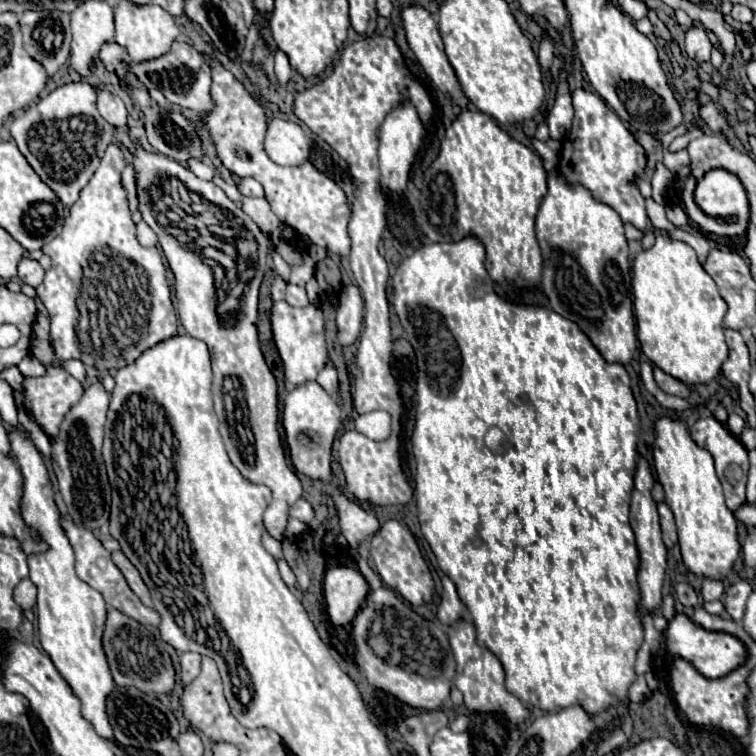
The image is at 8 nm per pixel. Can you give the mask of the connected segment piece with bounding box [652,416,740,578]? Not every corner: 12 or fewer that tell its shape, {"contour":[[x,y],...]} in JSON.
{"contour":[[656,420],[652,464],[684,564],[724,578],[736,518],[712,454],[680,420]]}

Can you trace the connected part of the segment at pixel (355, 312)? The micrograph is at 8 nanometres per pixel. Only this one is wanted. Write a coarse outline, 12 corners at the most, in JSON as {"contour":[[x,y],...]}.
{"contour":[[344,284],[336,326],[342,346],[362,330],[364,300],[354,284]]}

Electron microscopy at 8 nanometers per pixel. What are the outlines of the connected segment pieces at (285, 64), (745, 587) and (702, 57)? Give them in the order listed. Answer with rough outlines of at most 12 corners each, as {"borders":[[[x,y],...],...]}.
{"borders":[[[276,50],[276,78],[286,84],[292,66],[282,50]],[[746,580],[724,592],[724,608],[734,622],[742,622],[746,598],[752,592]],[[704,26],[686,32],[686,54],[698,62],[710,60],[712,44]]]}

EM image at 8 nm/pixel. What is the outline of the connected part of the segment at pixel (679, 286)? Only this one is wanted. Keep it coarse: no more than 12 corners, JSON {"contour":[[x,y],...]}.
{"contour":[[662,232],[632,272],[648,360],[690,386],[728,358],[724,304]]}

